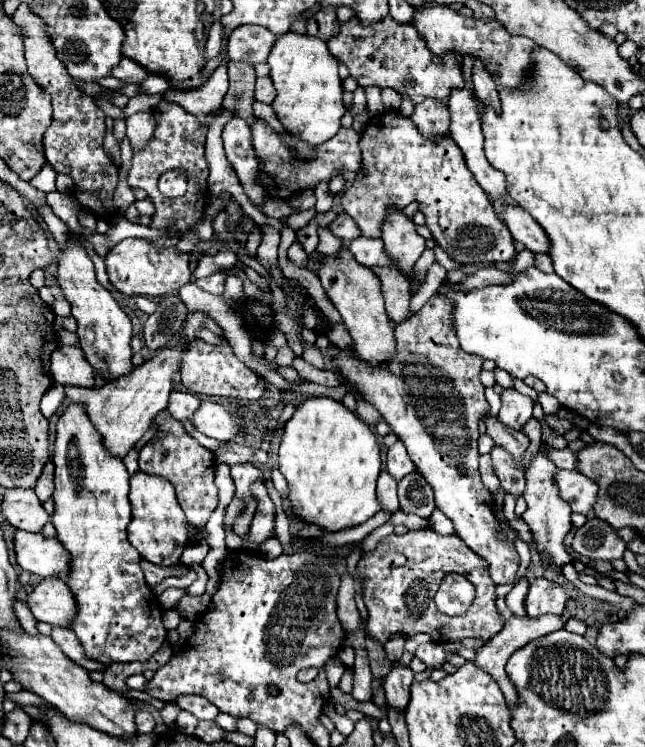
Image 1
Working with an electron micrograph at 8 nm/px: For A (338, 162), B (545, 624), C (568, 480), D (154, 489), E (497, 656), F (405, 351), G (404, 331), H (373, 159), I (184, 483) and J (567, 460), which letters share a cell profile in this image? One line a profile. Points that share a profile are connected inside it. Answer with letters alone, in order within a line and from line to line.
A
B E
C
D
F G
H
I
J

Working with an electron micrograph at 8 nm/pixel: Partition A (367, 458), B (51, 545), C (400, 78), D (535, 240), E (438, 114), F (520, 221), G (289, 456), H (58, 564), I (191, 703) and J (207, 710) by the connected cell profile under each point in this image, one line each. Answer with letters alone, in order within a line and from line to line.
A G
B H
C
D F
E
I J

